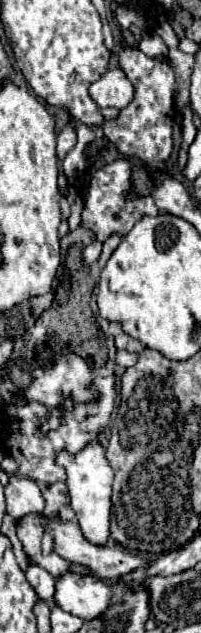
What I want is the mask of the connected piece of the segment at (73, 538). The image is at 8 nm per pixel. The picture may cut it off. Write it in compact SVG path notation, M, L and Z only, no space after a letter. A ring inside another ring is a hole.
M53 516L53 518L45 518L45 528L49 530L49 534L53 536L53 546L57 542L57 554L61 558L65 558L67 562L73 562L73 564L79 564L79 566L85 566L89 568L93 574L97 574L99 578L119 578L123 574L129 574L141 566L147 566L151 564L149 558L143 558L139 554L131 554L129 550L121 548L121 546L113 546L113 544L107 544L107 546L95 546L91 542L85 540L79 524L75 520L69 520L69 522L63 522L59 520L59 516Z

